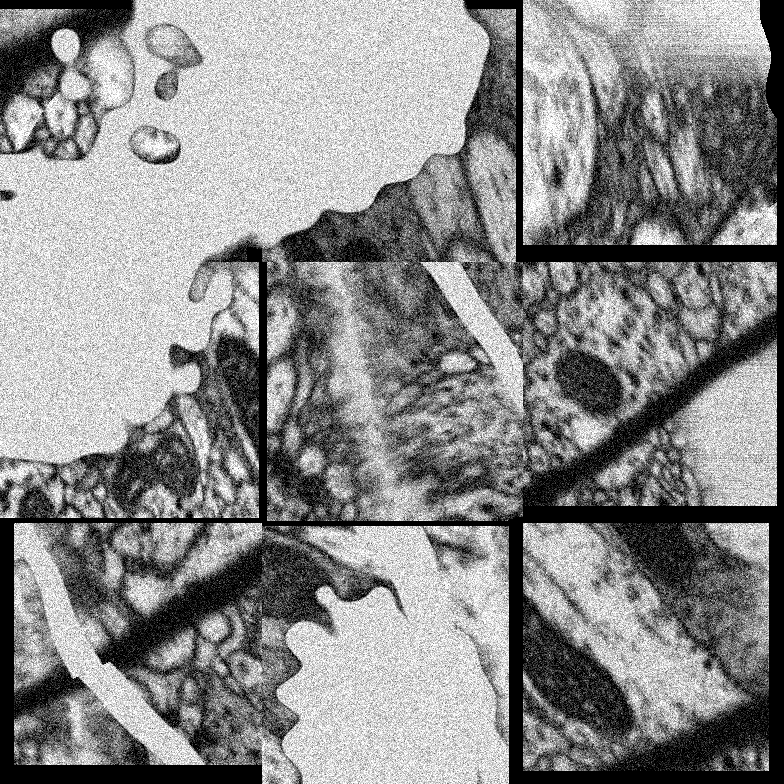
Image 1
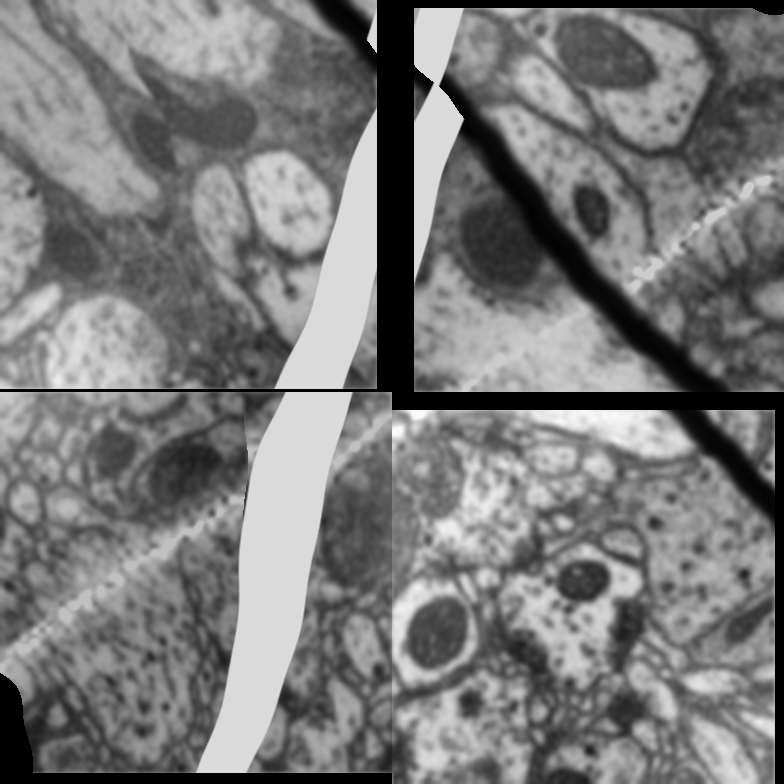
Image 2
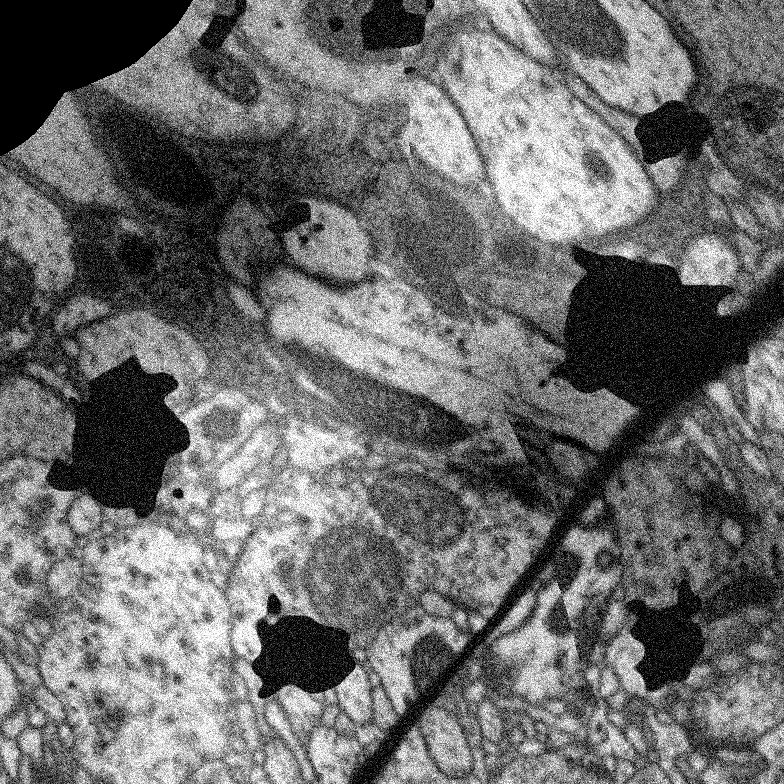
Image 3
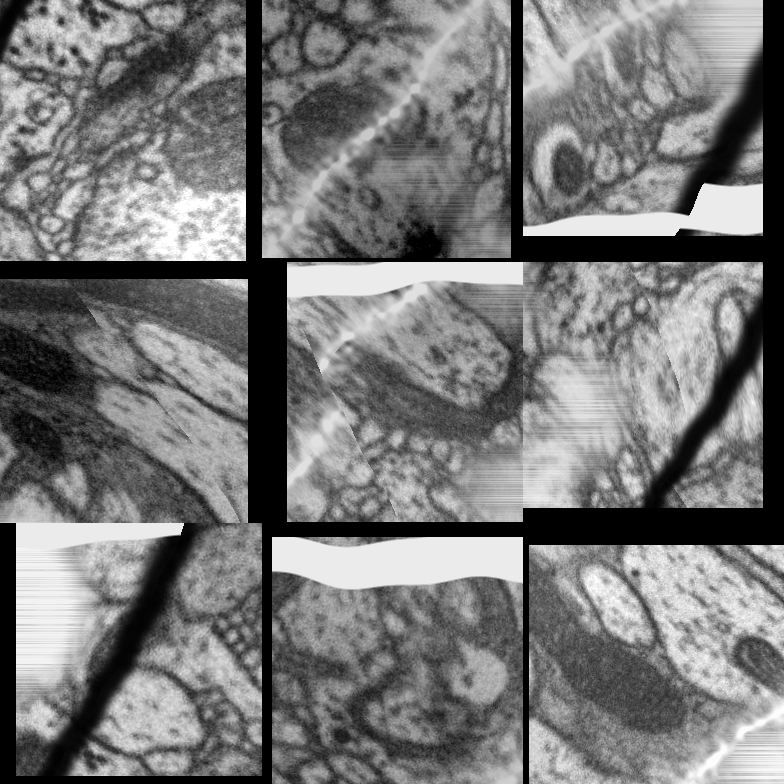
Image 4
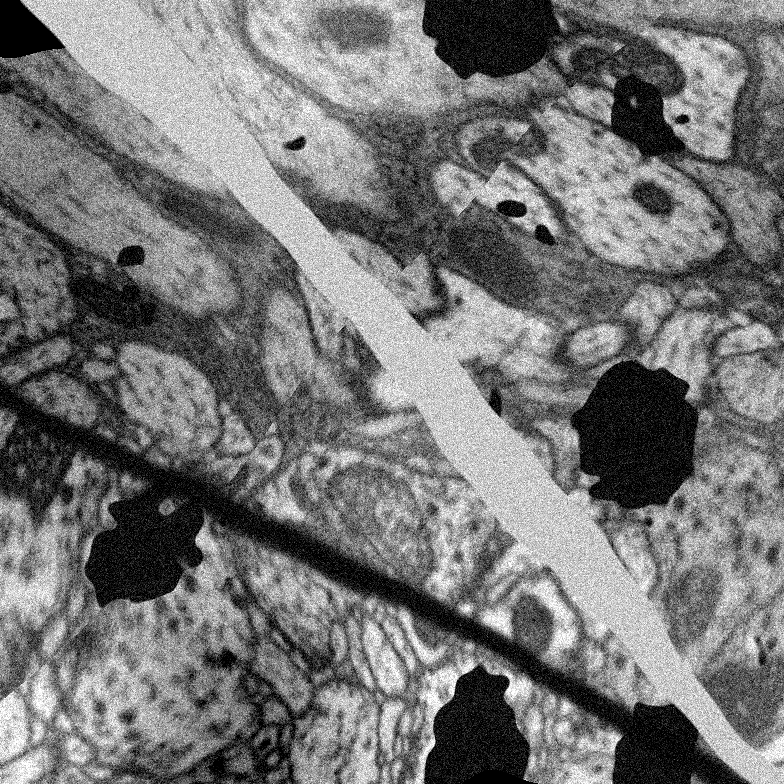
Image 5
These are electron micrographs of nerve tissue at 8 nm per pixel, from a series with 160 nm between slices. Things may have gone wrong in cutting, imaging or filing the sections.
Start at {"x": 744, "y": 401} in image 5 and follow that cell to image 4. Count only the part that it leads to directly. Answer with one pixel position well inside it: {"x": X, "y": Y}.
{"x": 216, "y": 574}

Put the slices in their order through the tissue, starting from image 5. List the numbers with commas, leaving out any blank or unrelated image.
5, 2, 3, 1, 4

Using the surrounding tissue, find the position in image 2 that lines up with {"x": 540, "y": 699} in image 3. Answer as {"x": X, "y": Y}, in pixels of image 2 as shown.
{"x": 567, "y": 658}

